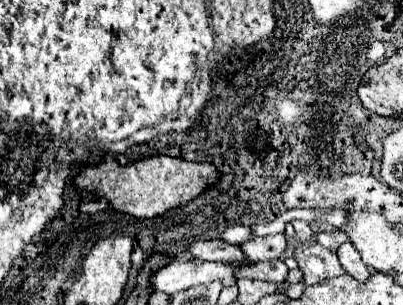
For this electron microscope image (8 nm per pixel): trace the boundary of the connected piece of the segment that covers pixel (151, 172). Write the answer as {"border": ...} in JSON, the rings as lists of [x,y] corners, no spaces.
{"border":[[[105,154],[97,166],[81,168],[81,174],[75,178],[75,184],[81,190],[95,192],[97,196],[109,200],[111,208],[119,212],[127,212],[135,218],[153,218],[195,200],[207,188],[215,186],[219,178],[219,170],[209,162],[187,162],[183,158],[155,156],[121,168],[113,162],[111,154]]]}

